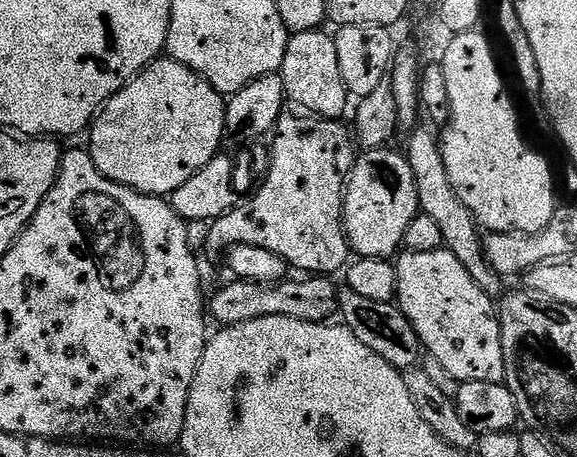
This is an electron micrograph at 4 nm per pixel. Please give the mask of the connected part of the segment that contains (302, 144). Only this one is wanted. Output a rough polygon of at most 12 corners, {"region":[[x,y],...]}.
{"region":[[287,101],[260,185],[205,249],[345,271],[351,127]]}

